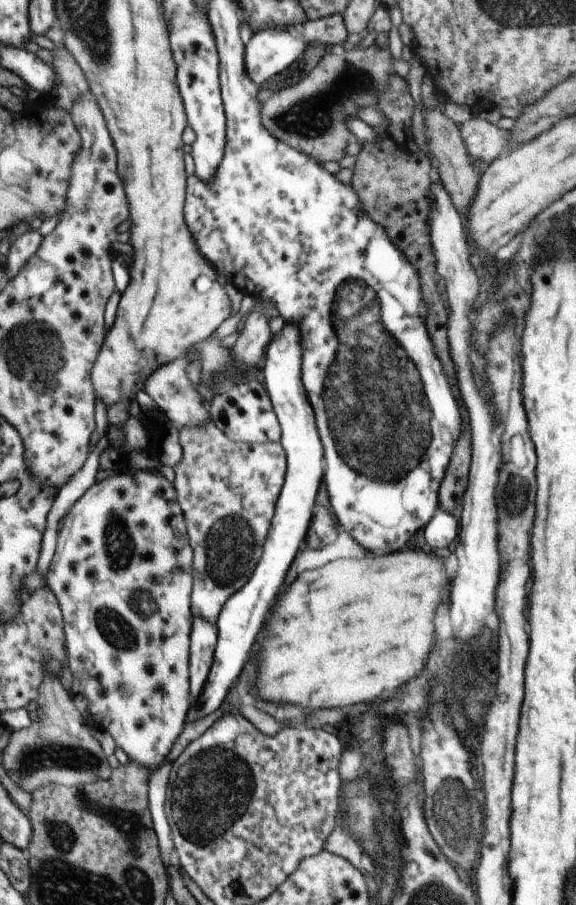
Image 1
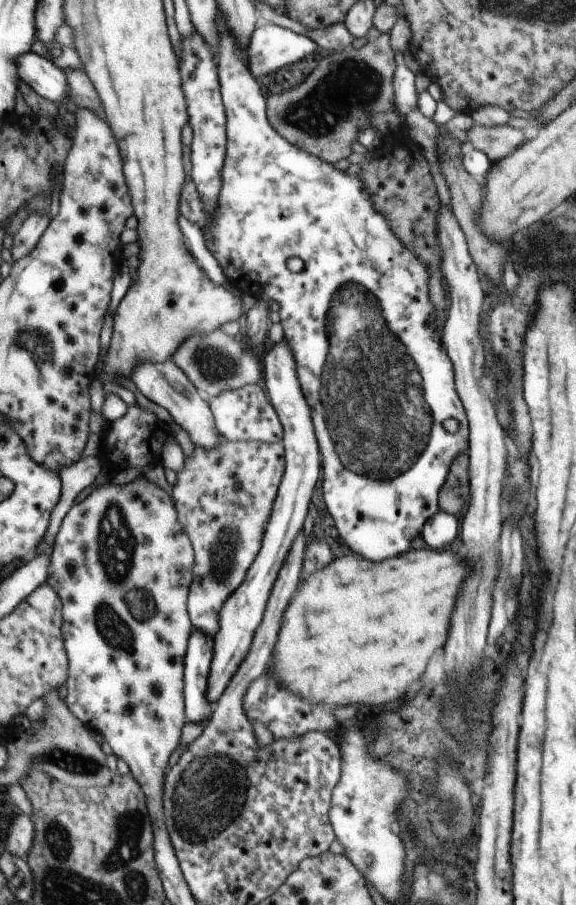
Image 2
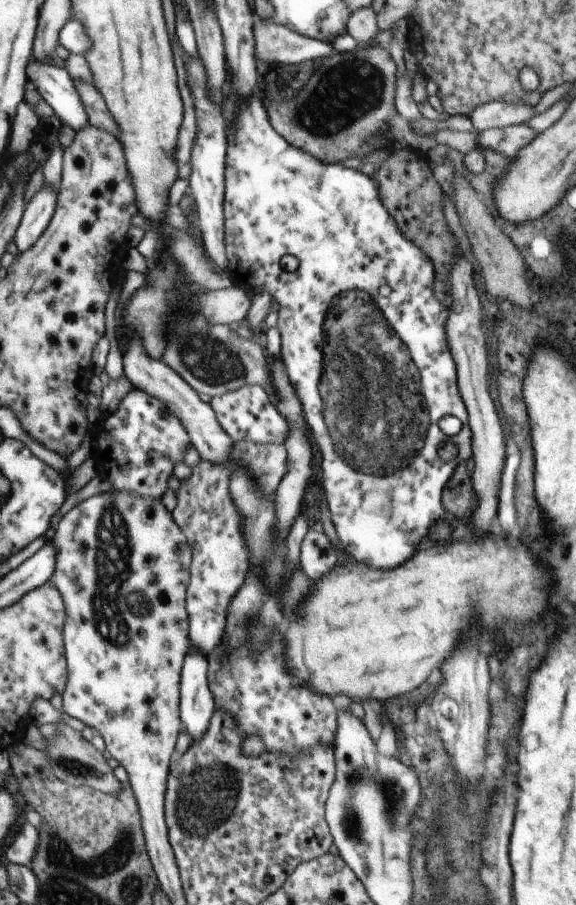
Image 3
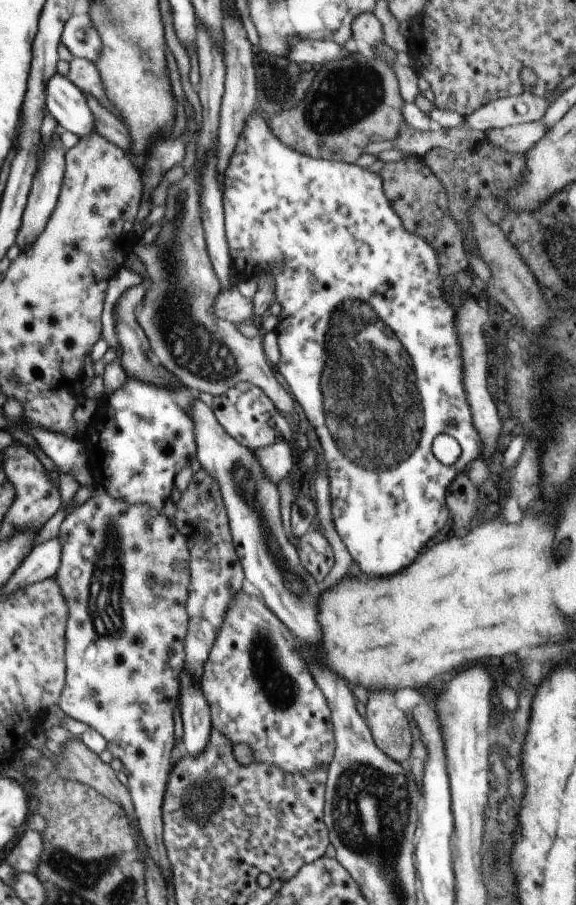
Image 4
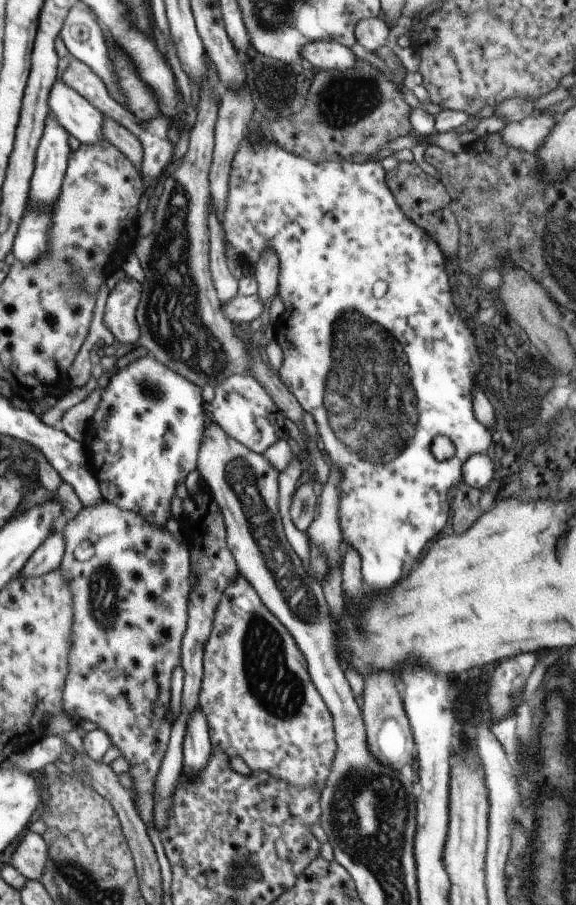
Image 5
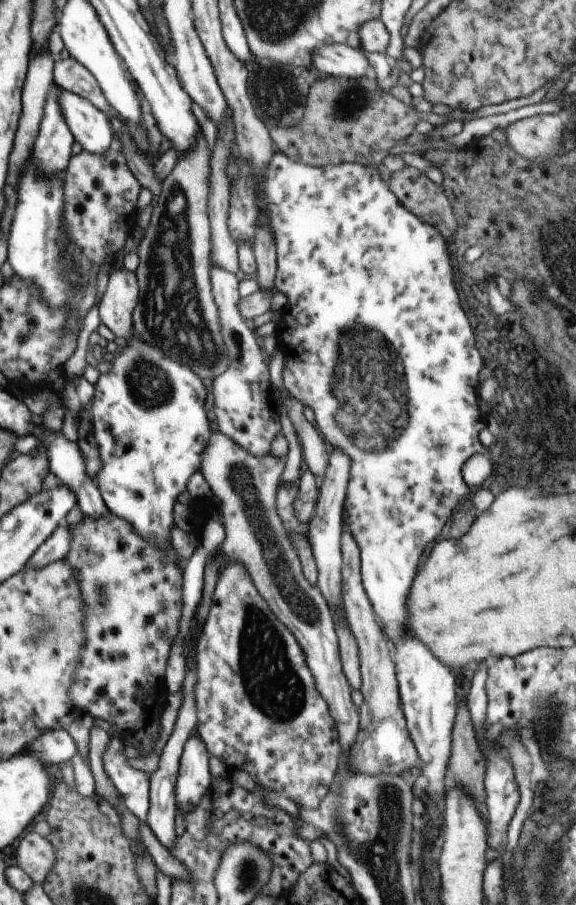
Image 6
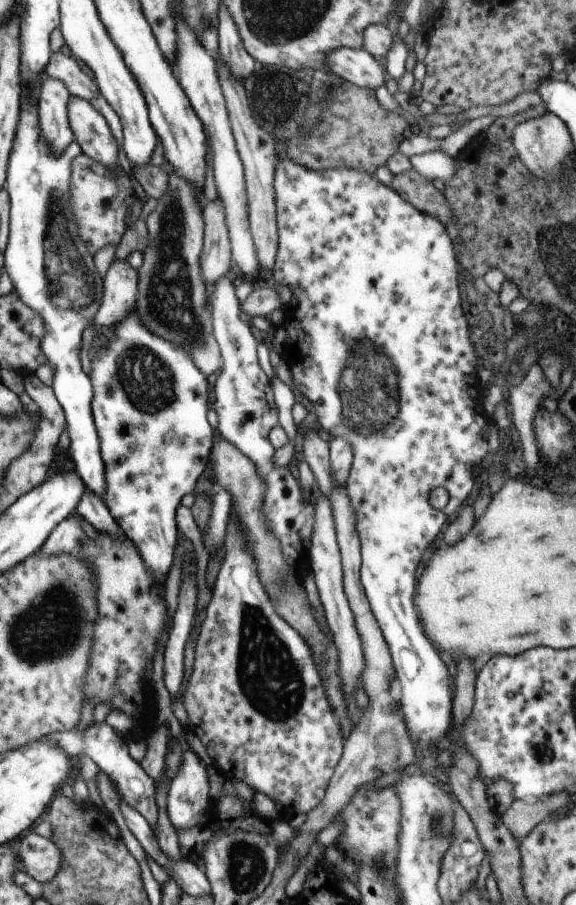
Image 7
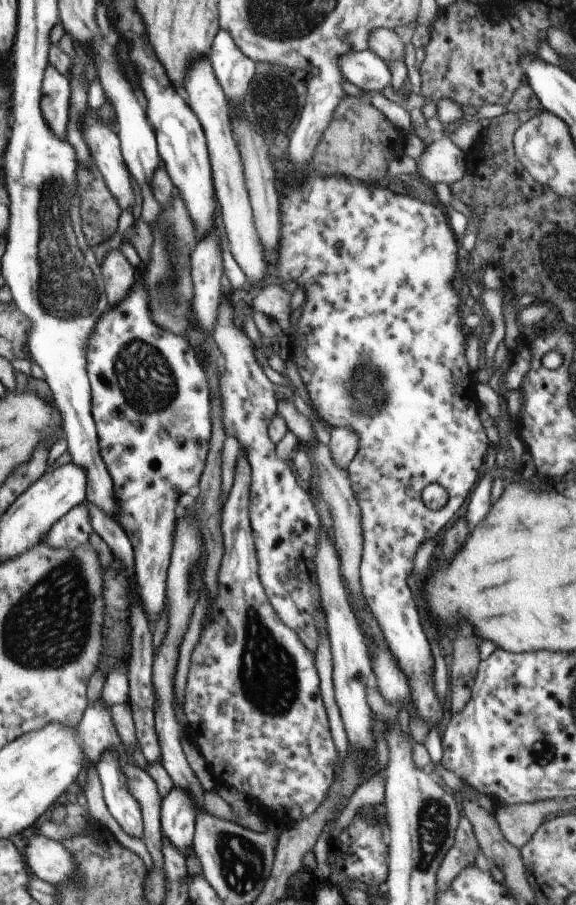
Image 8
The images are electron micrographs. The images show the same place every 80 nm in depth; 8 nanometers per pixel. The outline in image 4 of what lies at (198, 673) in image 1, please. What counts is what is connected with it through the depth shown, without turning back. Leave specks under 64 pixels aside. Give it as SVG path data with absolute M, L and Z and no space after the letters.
M184 669L179 680L179 710L183 723L183 744L185 753L198 755L206 749L213 725L211 724L211 711L206 701L201 684L195 683L191 674Z

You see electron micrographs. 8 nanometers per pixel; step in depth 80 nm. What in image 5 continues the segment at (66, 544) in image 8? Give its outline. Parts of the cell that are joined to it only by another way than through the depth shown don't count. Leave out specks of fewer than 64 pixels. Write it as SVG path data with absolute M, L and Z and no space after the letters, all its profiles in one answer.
M55 531L29 556L19 576L27 579L55 571L61 565L65 546L63 534Z

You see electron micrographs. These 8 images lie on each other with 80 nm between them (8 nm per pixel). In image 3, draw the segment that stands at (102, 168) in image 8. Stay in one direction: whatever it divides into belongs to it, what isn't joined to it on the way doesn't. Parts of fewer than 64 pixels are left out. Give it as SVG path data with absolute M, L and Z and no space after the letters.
M32 57L28 62L26 74L63 126L67 125L78 132L89 123L76 84L65 68L54 66L52 63L38 62Z

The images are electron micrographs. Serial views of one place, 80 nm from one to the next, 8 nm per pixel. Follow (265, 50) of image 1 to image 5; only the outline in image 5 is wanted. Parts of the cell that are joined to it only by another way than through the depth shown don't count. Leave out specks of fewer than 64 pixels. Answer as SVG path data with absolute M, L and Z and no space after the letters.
M336 41L308 43L300 51L301 57L315 66L316 70L344 70L357 65L356 56L350 47Z

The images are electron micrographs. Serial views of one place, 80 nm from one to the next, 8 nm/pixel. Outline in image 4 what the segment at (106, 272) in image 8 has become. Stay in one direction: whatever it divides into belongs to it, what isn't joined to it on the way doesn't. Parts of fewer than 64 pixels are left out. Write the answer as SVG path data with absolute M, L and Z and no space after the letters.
M138 284L129 287L119 297L114 309L117 321L115 322L116 335L118 341L122 345L122 358L120 358L120 365L124 373L136 381L153 385L162 389L180 389L183 383L175 376L172 375L167 369L161 367L149 355L149 343L142 330L142 326L137 322L136 311L139 309L140 304L146 292L146 284Z

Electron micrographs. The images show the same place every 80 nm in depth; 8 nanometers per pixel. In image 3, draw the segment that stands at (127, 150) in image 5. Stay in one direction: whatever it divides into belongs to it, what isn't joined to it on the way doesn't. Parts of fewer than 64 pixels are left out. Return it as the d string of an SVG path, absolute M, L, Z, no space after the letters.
M76 80L74 84L76 84L76 90L78 90L80 100L84 104L84 110L88 114L89 123L104 132L108 132L108 134L112 134L112 136L120 136L114 116L110 114L104 98L93 84L88 84L84 80Z

